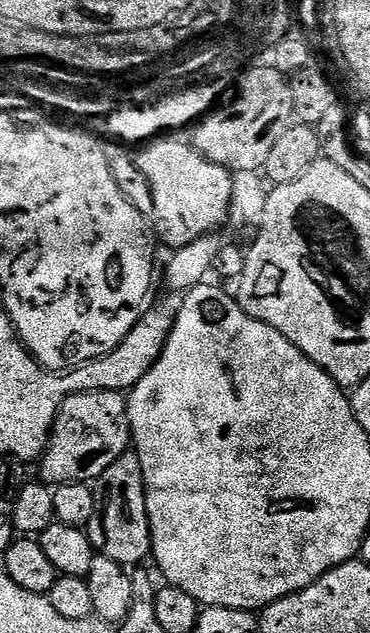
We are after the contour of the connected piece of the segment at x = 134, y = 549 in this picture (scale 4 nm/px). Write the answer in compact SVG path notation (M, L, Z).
M136 450L125 451L95 481L95 517L89 523L87 534L94 552L106 555L126 569L136 568L153 554L151 525L147 517L147 497L143 481L143 465L139 465Z

